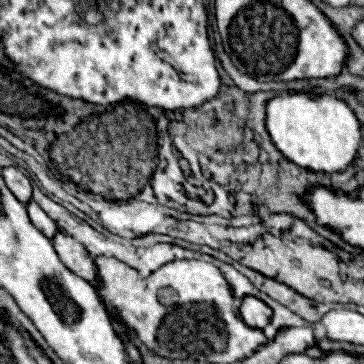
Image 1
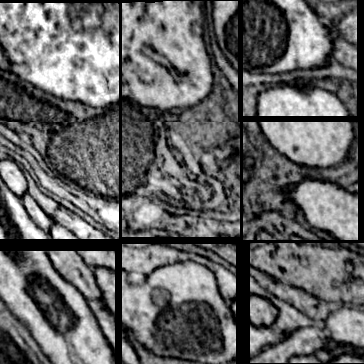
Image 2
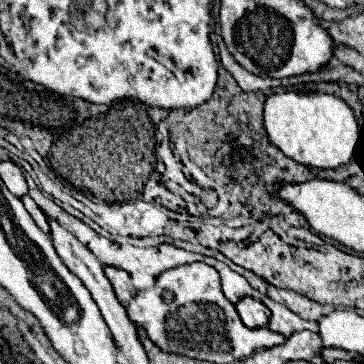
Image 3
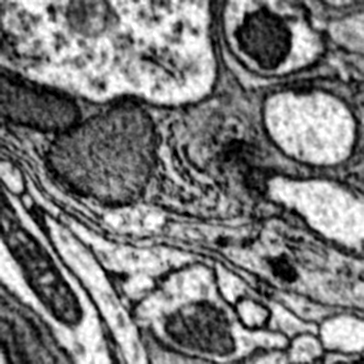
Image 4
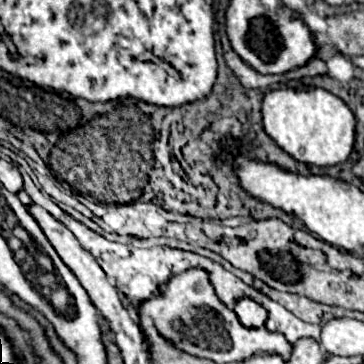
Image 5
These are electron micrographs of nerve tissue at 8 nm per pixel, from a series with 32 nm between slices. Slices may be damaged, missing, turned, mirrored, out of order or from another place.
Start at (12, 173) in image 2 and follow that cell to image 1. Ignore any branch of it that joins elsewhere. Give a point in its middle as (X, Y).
(19, 186)

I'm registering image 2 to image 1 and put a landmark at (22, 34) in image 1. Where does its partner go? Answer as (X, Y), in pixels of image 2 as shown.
(19, 37)

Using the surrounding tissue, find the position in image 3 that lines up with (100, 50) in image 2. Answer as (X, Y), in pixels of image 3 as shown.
(103, 47)

